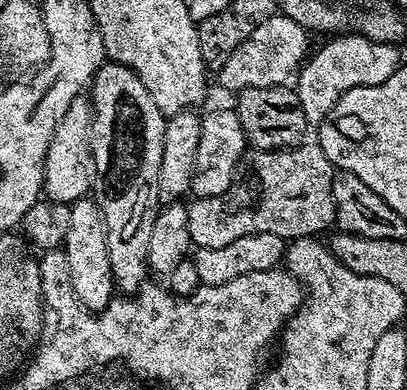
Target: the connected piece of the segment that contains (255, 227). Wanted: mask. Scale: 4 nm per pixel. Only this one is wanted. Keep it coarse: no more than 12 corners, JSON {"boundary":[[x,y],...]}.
{"boundary":[[257,151],[188,209],[197,249],[319,237],[336,219],[327,151]]}

